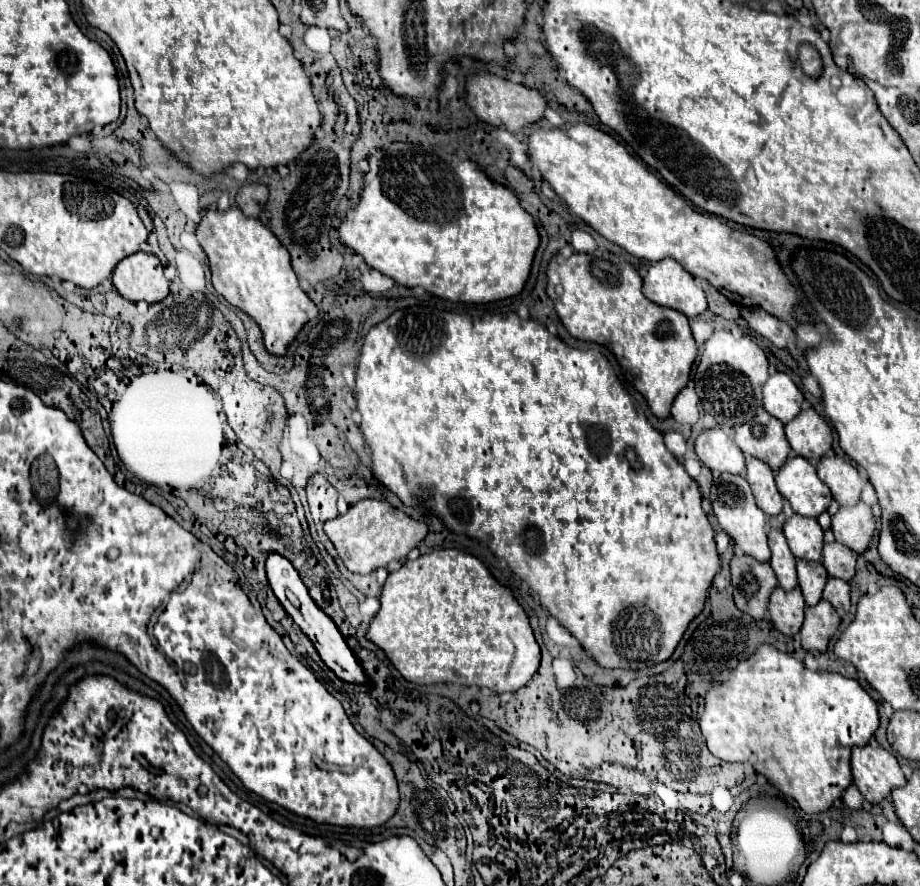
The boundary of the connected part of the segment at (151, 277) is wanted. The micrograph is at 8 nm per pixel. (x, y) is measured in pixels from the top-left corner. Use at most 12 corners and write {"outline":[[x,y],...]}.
{"outline":[[136,253],[114,269],[128,301],[158,303],[168,279],[156,255]]}

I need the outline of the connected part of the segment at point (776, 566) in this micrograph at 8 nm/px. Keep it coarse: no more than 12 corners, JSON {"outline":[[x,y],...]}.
{"outline":[[770,529],[770,565],[784,591],[798,585],[796,559],[784,533]]}

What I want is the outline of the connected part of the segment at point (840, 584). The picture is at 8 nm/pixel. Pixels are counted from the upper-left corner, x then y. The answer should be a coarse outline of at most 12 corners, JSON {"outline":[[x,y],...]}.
{"outline":[[828,577],[824,599],[846,615],[850,611],[850,587]]}

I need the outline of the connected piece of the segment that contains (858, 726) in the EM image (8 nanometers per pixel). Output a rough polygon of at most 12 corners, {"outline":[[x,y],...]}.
{"outline":[[760,645],[706,693],[712,755],[802,811],[878,729],[858,681]]}

